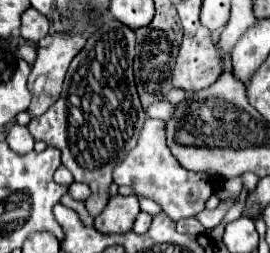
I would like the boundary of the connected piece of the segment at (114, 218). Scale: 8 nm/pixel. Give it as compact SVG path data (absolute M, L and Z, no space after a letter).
M113 196L105 210L95 218L95 228L101 234L125 234L133 228L133 222L139 214L137 196Z

